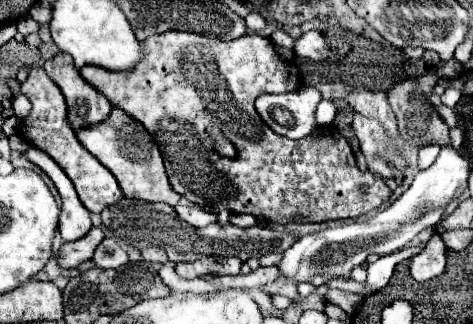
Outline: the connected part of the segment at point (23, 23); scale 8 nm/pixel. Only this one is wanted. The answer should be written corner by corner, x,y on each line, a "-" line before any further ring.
24,16
24,18
20,18
18,20
18,32
20,34
32,34
32,32
38,32
38,22
36,20
32,20
32,16

